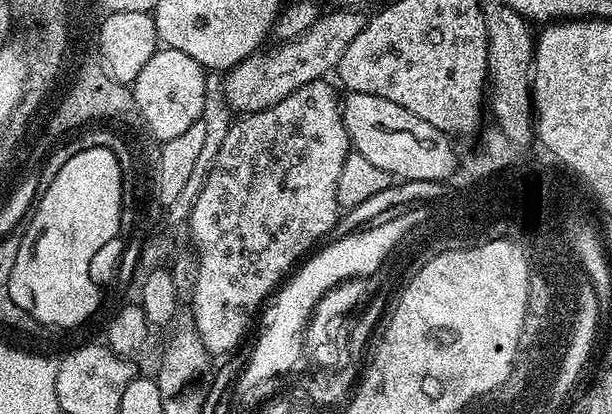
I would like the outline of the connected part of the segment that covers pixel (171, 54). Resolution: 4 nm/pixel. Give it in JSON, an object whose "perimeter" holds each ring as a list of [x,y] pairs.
{"perimeter":[[[166,48],[155,51],[133,84],[136,106],[152,137],[160,143],[168,142],[173,140],[173,136],[181,136],[189,124],[202,119],[207,79],[208,75],[197,64],[197,60],[193,60],[193,56],[185,56],[185,52]]]}

